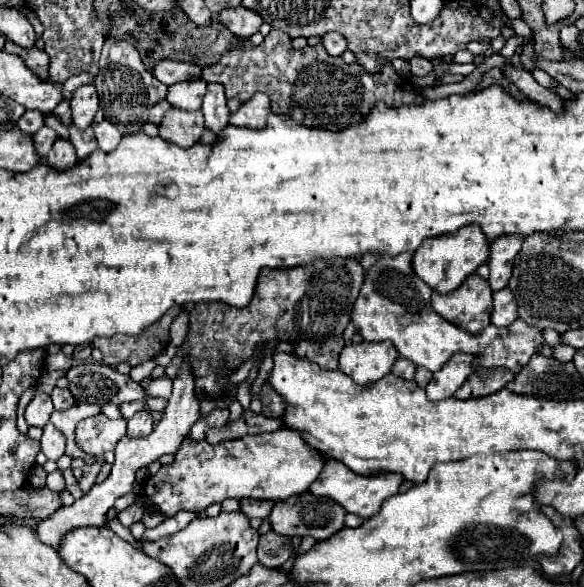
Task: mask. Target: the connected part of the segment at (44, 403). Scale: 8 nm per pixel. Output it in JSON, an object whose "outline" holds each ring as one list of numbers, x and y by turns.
{"outline":[[37,392,35,398,29,402,25,410,25,420,29,426,39,426,43,428,49,422,49,416,53,412,53,402,51,396,45,392]]}

